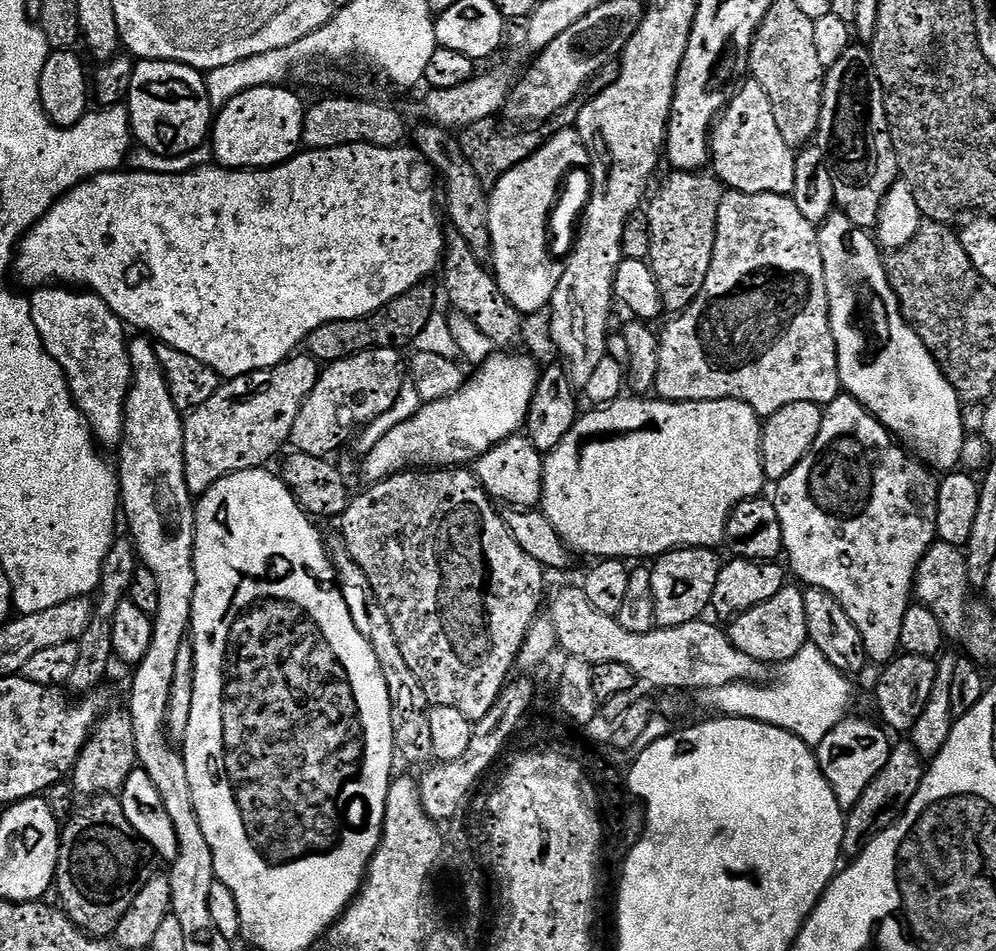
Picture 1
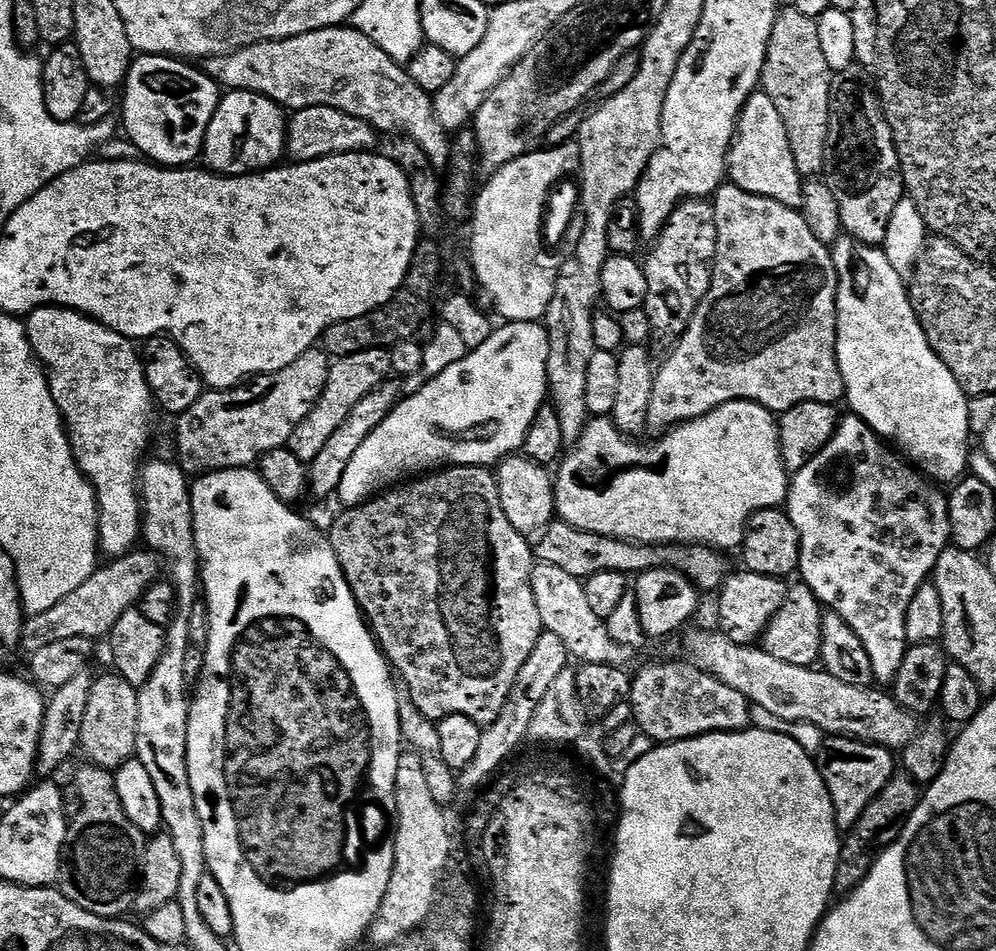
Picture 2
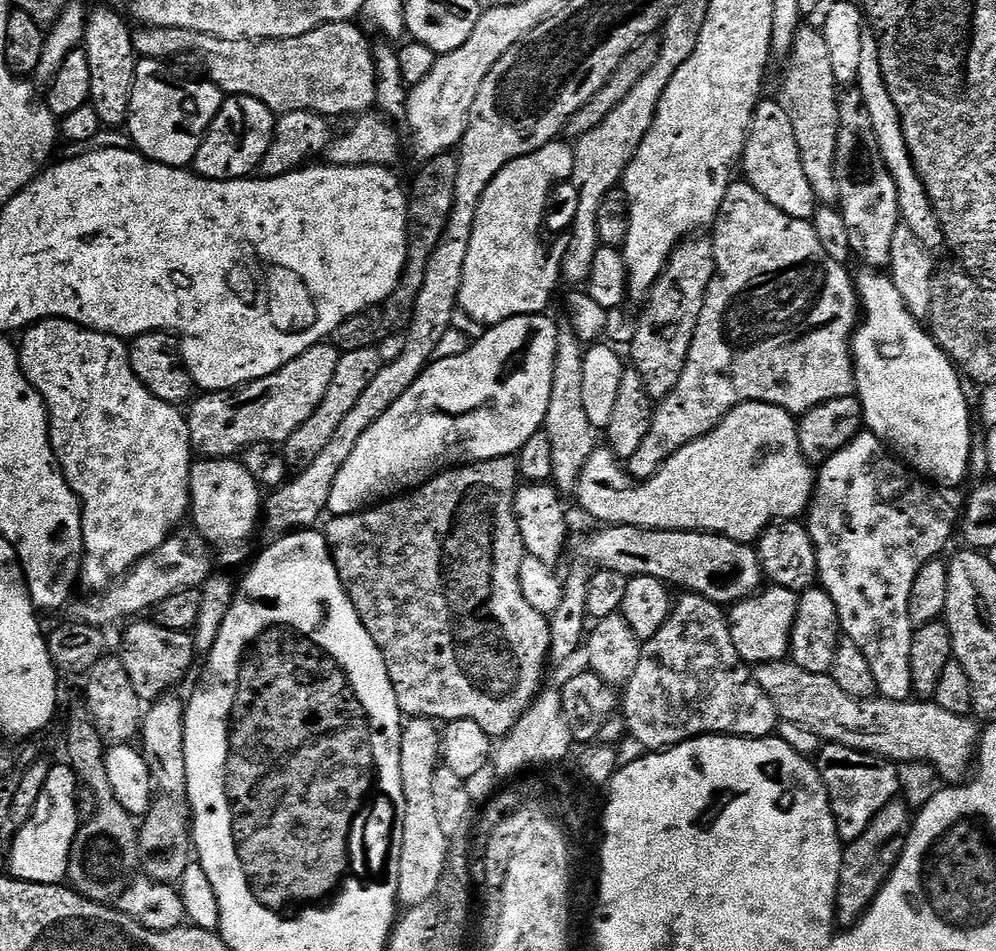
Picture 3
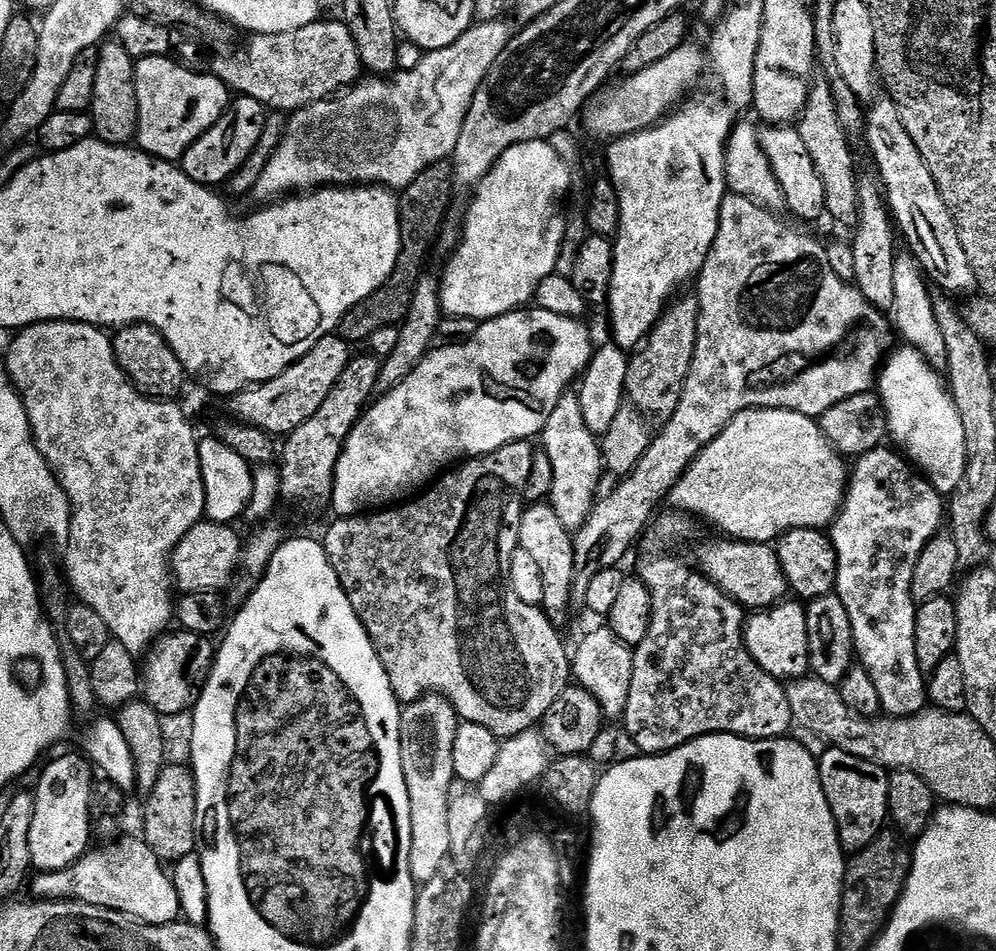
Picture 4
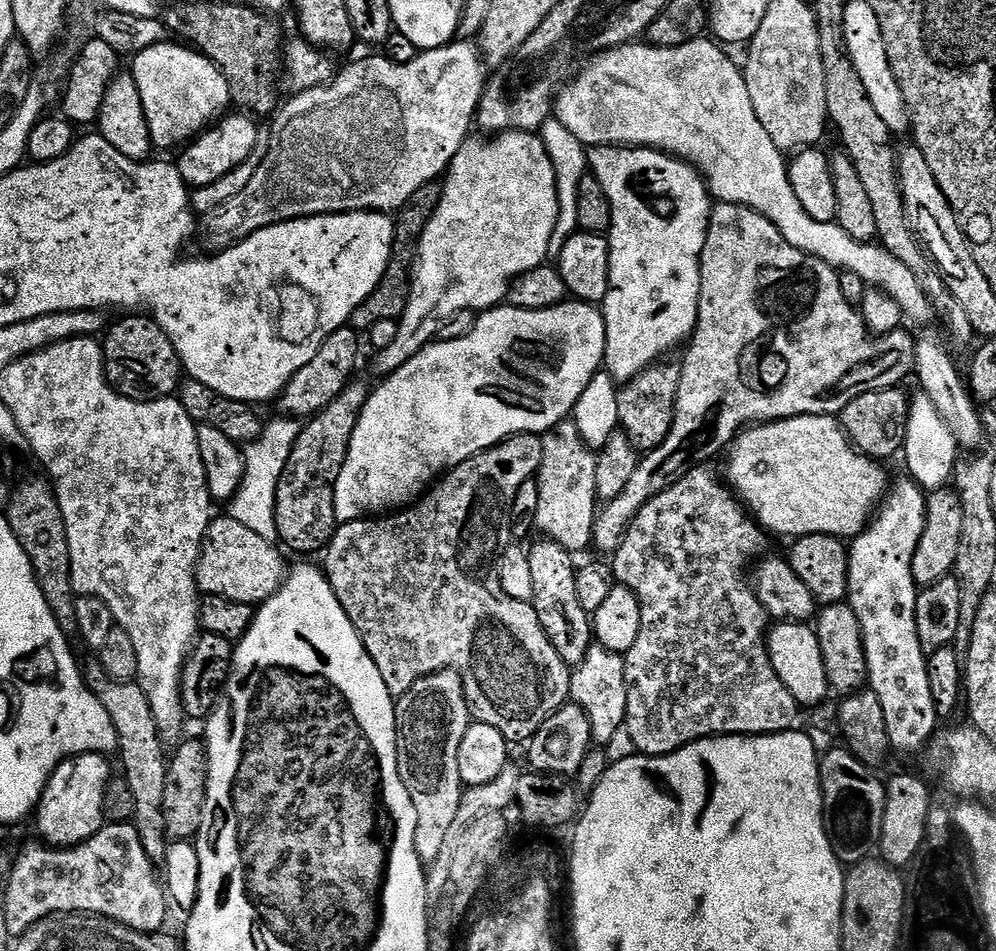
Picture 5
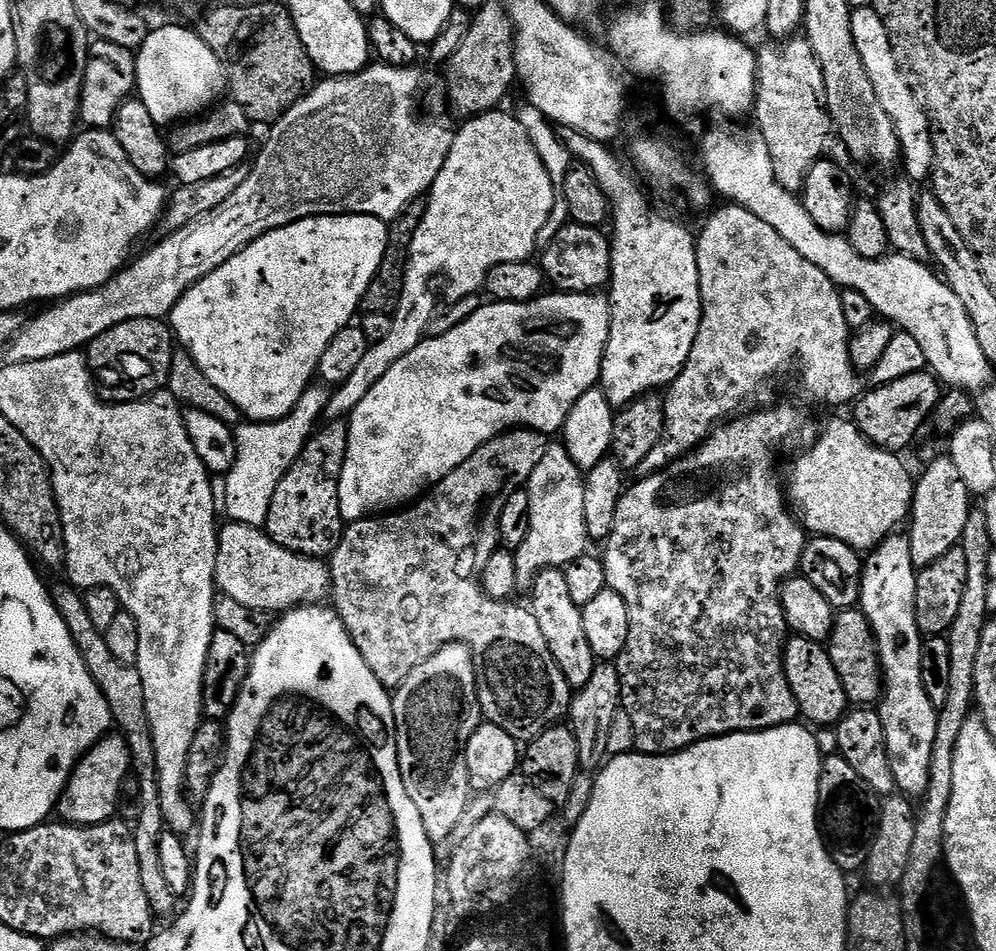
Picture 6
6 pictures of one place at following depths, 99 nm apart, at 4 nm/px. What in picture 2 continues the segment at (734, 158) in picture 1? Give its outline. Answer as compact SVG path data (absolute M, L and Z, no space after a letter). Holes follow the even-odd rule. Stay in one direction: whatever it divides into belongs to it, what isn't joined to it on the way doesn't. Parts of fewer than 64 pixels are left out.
M762 90L752 93L740 111L740 120L736 124L736 136L732 139L732 148L728 152L727 179L750 194L782 202L782 206L803 209L802 190L804 180L798 166L794 166L794 153L790 151L790 138L786 126L782 126L782 114L778 114L774 102Z

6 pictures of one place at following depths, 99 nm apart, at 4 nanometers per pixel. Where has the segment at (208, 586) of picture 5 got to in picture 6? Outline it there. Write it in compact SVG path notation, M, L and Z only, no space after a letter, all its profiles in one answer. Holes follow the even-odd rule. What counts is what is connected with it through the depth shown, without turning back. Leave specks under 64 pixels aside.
M225 523L218 532L218 558L216 559L216 587L223 595L242 602L255 612L283 614L301 606L316 606L329 599L332 591L332 574L329 565L315 556L300 556L274 543L263 527Z

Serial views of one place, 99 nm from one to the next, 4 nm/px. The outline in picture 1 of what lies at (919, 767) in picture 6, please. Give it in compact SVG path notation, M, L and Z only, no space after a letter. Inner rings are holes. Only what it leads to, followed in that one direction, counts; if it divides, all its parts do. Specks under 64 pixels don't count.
M841 394L824 408L822 430L818 430L818 438L814 438L814 446L810 446L806 458L802 458L802 462L798 462L798 466L794 466L794 470L790 474L786 474L786 478L778 481L775 488L774 503L778 510L778 518L782 522L784 552L786 560L788 556L787 563L790 565L791 575L793 572L801 580L797 580L801 585L822 590L840 603L842 610L846 610L850 622L854 622L854 626L858 626L858 634L862 634L866 654L873 665L883 666L895 660L901 651L902 618L914 600L916 571L920 569L920 563L925 554L932 549L932 545L938 540L936 523L938 522L938 490L940 486L933 469L921 463L915 455L905 451L894 439L892 433L878 422L878 418L870 415L853 396Z

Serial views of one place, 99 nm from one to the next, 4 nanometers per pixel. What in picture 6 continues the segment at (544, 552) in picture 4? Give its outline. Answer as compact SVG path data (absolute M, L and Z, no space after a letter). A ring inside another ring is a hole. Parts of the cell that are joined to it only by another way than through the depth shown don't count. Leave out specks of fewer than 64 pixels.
M559 568L542 570L536 575L533 584L530 585L530 592L532 592L532 601L530 601L532 613L534 618L538 618L538 626L542 629L542 638L546 638L546 642L550 646L550 654L554 658L558 670L562 670L562 678L566 678L568 687L573 690L584 688L586 682L590 682L590 674L594 674L598 657L596 657L594 650L590 646L590 638L586 638L586 626L582 622L582 609L570 599L566 574Z

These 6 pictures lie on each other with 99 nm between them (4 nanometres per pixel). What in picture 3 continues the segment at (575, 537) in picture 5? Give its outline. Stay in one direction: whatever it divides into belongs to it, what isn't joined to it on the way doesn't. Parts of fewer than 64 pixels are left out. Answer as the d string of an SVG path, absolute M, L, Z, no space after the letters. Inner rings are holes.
M568 326L561 327L558 334L558 354L554 360L554 382L550 386L550 406L546 410L543 431L550 434L554 449L554 470L551 483L561 494L575 493L578 478L582 474L590 454L598 446L597 429L593 428L582 402L582 362L585 345Z

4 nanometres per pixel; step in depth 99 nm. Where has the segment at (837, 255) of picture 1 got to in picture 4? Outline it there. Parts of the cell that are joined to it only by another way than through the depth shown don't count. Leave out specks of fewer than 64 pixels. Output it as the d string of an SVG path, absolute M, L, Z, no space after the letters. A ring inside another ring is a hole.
M900 346L894 352L883 361L878 373L878 395L883 415L886 417L887 435L896 439L895 447L939 492L951 494L958 482L962 482L962 474L966 470L966 430L962 430L962 418L958 418L952 393L948 390L945 377L931 364L927 364L924 355L918 350Z

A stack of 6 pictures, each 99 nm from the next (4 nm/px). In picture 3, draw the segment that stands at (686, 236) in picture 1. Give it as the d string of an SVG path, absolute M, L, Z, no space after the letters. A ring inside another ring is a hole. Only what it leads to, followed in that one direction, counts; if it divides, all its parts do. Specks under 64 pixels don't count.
M689 238L683 240L672 252L672 257L668 259L668 264L662 270L662 274L658 278L658 282L654 282L654 286L650 290L646 303L643 305L644 313L640 316L640 321L636 324L636 333L632 336L632 360L630 356L631 367L638 370L638 374L642 378L644 383L644 389L649 398L654 402L665 400L667 396L672 393L674 386L678 386L678 378L682 378L682 370L686 370L686 362L688 361L688 355L690 354L690 342L694 342L694 330L698 330L698 318L702 314L702 306L706 302L706 294L708 293L708 287L710 282L714 278L716 273L716 259L714 258L714 246L711 239L704 238L704 240L696 240L700 238Z

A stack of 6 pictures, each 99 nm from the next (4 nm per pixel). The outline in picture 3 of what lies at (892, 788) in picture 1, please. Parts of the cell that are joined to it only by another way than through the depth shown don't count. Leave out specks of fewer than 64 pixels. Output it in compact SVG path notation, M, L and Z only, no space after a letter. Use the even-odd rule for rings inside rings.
M903 799L891 800L878 814L874 814L874 822L866 826L860 837L847 841L842 858L842 870L836 895L836 924L847 930L868 912L880 888L890 878L896 864L902 858L902 850L908 845L908 835L914 819L913 809Z

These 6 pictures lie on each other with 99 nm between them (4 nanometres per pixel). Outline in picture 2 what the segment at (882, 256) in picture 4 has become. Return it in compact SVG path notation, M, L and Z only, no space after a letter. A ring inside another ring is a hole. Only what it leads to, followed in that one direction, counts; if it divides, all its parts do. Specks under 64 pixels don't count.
M849 70L832 77L830 90L830 126L826 138L826 158L823 175L830 190L834 190L834 198L838 202L838 211L842 214L842 226L845 233L858 242L883 245L886 230L890 227L890 218L894 215L894 206L905 199L904 178L900 174L900 159L896 153L896 144L892 140L892 131L884 110L880 106L877 89L864 81L865 73L860 70Z

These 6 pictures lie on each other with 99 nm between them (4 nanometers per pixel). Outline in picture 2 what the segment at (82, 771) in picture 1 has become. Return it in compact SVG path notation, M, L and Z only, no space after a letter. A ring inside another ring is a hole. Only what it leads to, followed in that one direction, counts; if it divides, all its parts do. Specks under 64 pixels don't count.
M115 674L109 676L97 675L92 682L90 698L86 707L86 716L82 723L81 740L79 751L83 754L83 759L90 764L97 764L100 768L115 770L121 768L126 761L133 759L136 755L136 743L138 742L138 689L130 686L126 678Z

